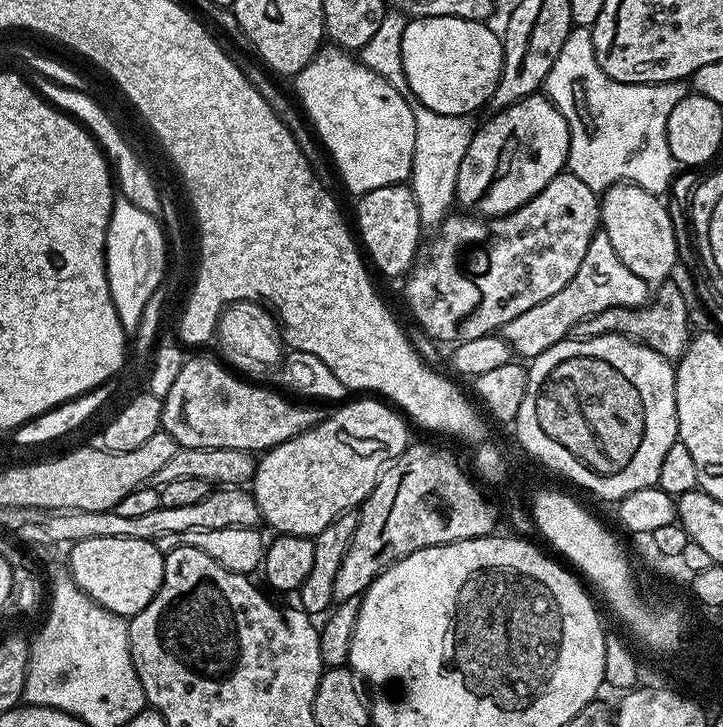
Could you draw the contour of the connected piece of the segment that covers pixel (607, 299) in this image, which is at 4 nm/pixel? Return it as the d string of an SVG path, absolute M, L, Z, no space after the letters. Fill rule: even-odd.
M598 230L590 242L590 250L586 250L586 258L582 258L582 266L578 266L578 274L574 274L574 278L570 278L570 282L566 282L566 286L558 290L558 294L546 298L546 302L538 302L538 306L530 306L530 310L518 314L518 318L510 318L502 335L517 357L531 358L568 339L574 325L594 314L602 314L602 310L642 308L649 300L649 281L638 278L638 274L631 272L622 258L614 254L614 246L607 234Z

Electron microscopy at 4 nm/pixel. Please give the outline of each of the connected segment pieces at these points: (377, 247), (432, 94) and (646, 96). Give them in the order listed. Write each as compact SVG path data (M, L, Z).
M403 183L378 186L378 190L363 193L357 200L360 201L356 204L355 231L367 259L371 263L373 260L377 270L384 276L403 277L411 272L422 247L422 240L420 241L422 227L419 222L418 206L409 185Z
M418 17L409 19L402 35L402 66L411 95L430 110L444 115L468 116L491 101L498 86L504 61L504 46L499 35L488 29L487 23L466 22L466 18Z
M573 27L562 45L558 62L544 79L547 99L568 123L568 164L575 176L596 193L611 184L631 182L642 190L664 194L672 180L674 161L670 154L666 122L670 110L686 94L683 83L623 84L614 82L598 66L592 30Z

